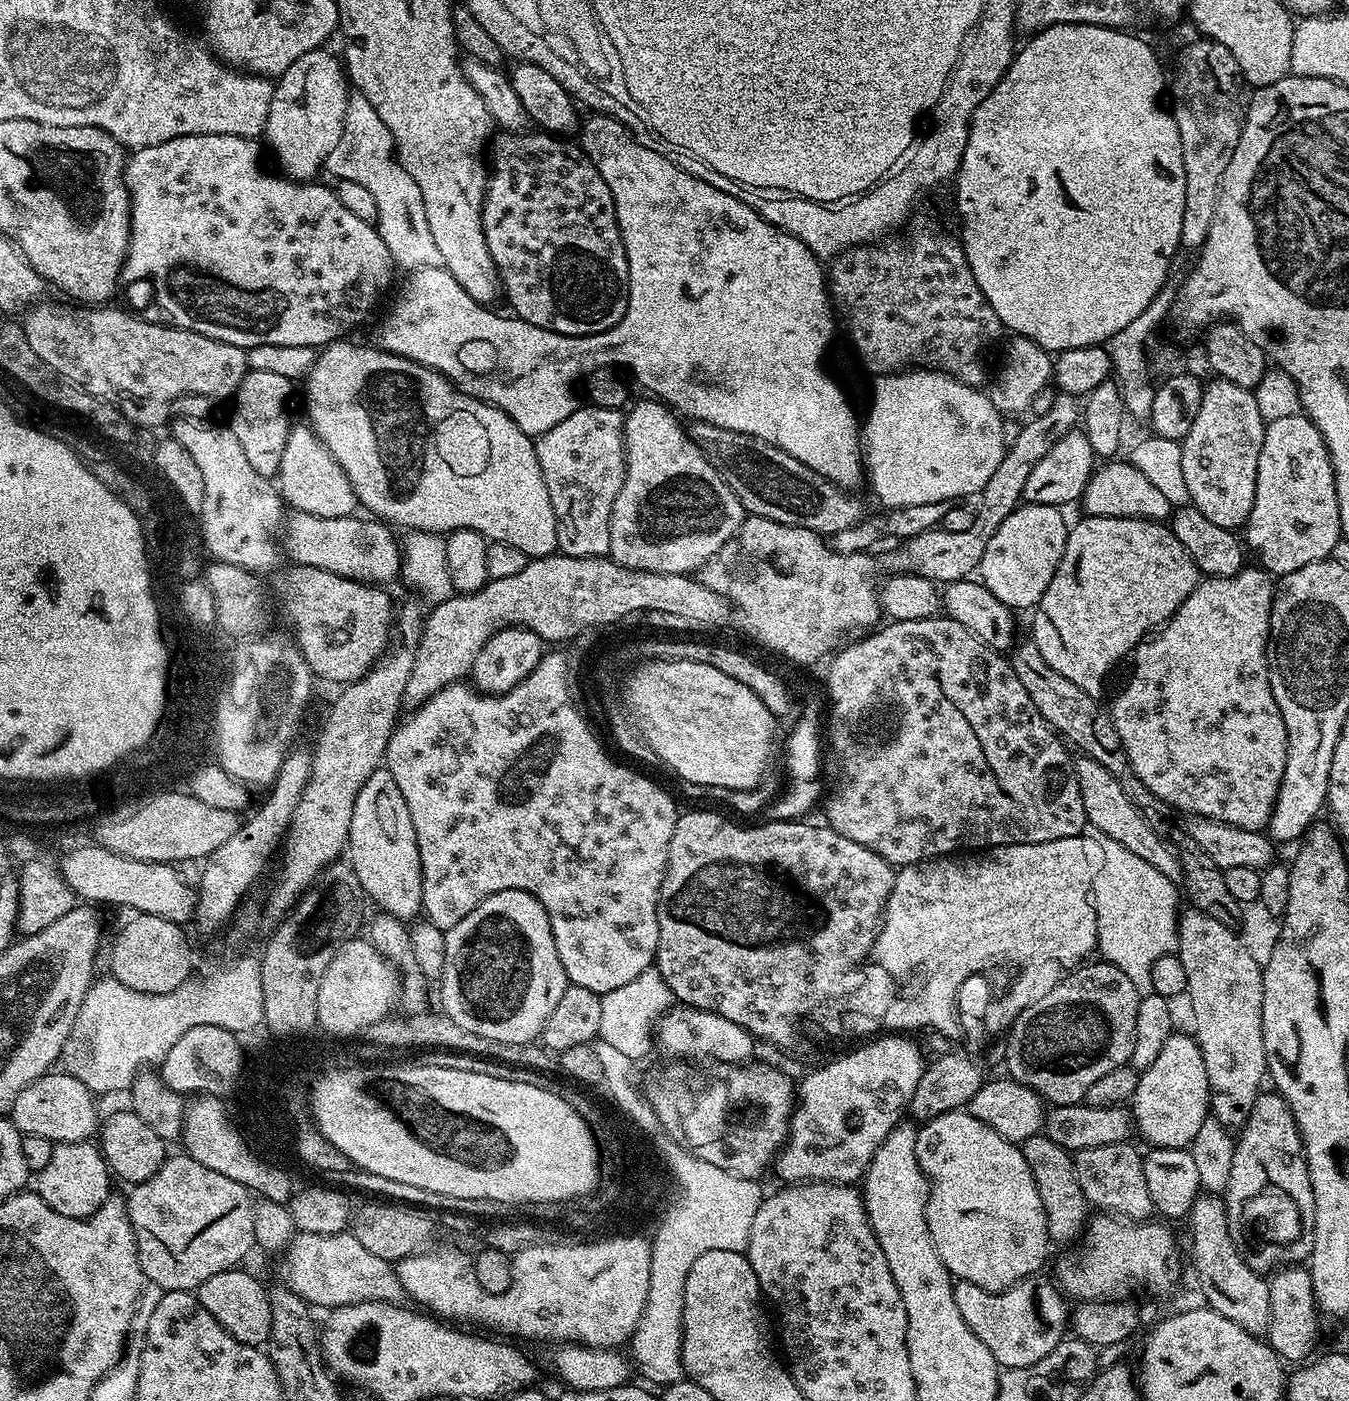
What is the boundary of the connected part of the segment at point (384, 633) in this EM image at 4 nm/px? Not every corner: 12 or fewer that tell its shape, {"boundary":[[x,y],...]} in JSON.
{"boundary":[[298,564],[284,612],[313,677],[362,679],[390,643],[383,587]]}

